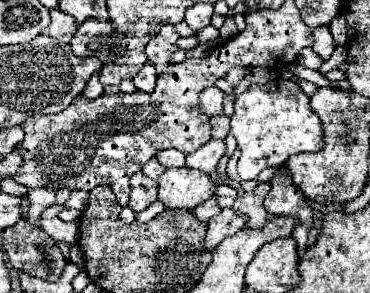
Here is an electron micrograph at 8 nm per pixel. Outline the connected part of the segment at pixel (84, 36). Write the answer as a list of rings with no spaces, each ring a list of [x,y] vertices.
[[[88,19],[70,39],[70,47],[78,57],[98,57],[102,63],[114,63],[124,55],[126,43],[122,33],[116,31],[110,21]]]

